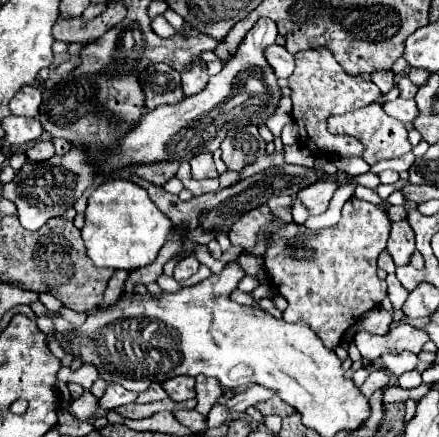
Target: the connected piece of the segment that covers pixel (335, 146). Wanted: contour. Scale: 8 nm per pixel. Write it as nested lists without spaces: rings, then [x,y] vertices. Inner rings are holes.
[[[327,48],[319,50],[307,50],[295,54],[295,70],[287,78],[289,88],[291,88],[291,100],[293,100],[293,120],[299,126],[299,144],[307,146],[309,150],[321,150],[329,152],[333,156],[337,154],[349,154],[349,156],[361,156],[363,154],[363,144],[359,142],[349,142],[349,136],[337,136],[327,130],[327,118],[335,114],[347,114],[353,110],[359,110],[367,104],[371,104],[381,92],[371,80],[363,78],[353,78],[349,76],[337,60],[327,52]],[[347,138],[347,142],[343,142]]]

